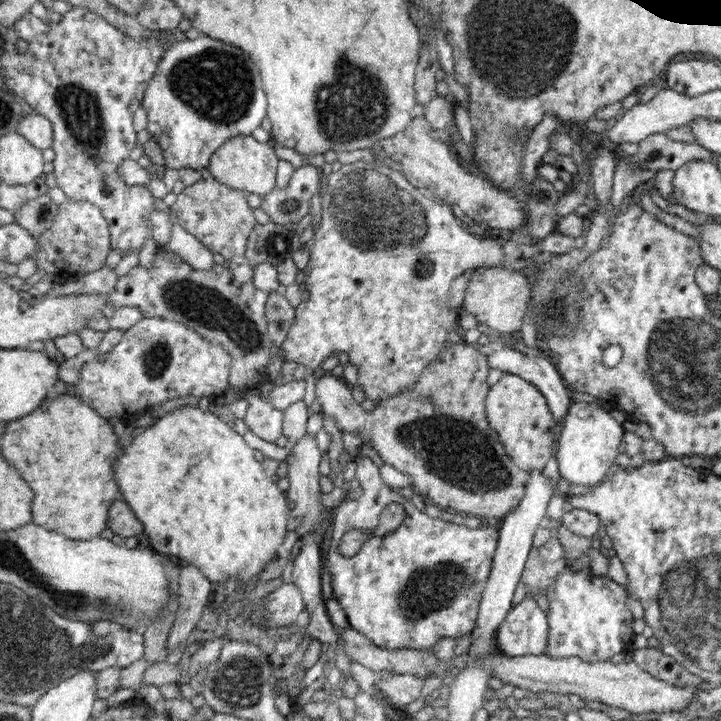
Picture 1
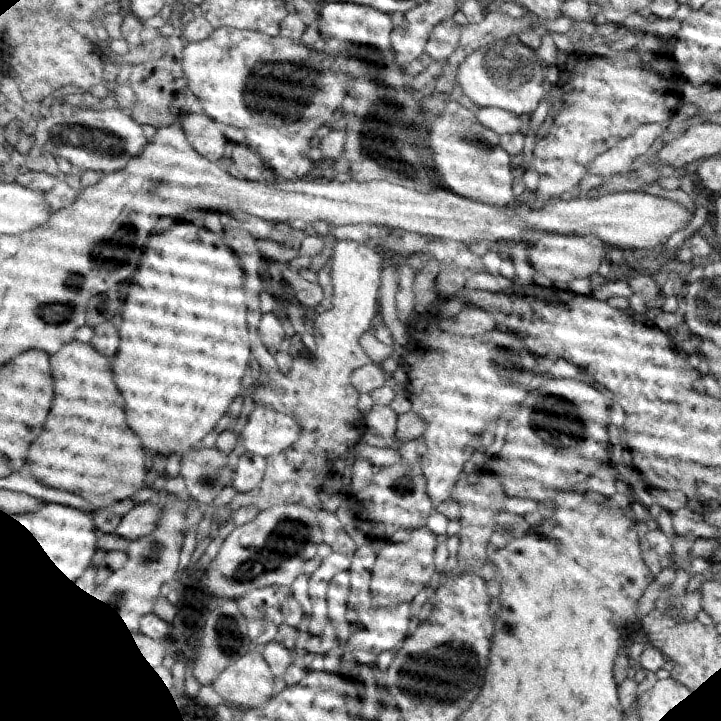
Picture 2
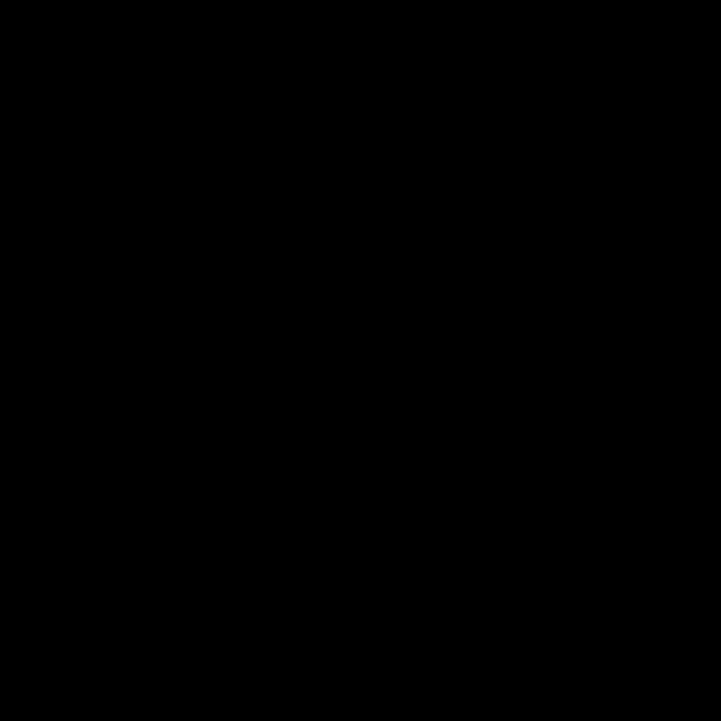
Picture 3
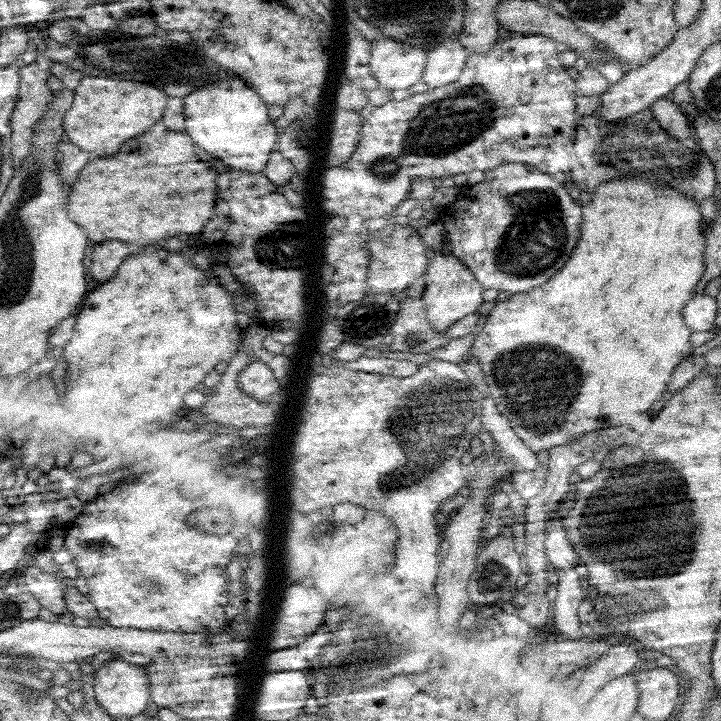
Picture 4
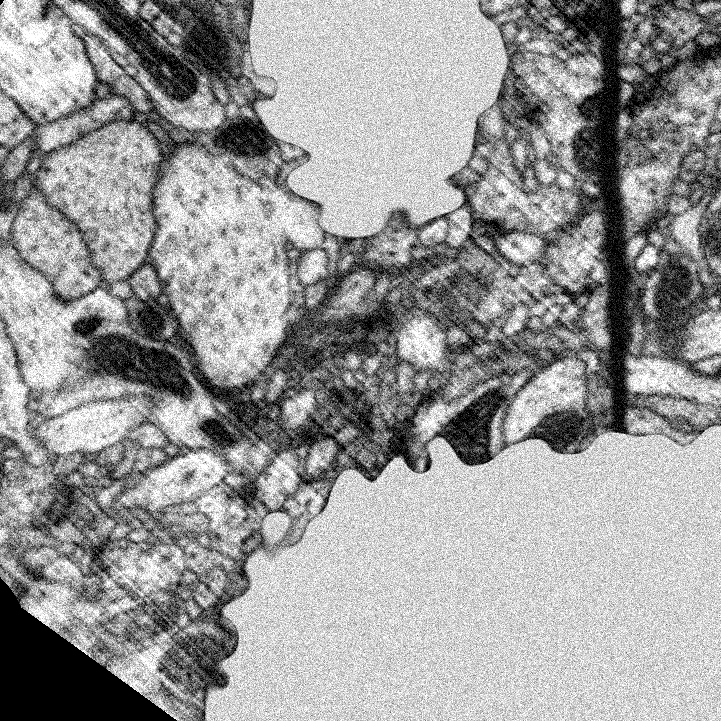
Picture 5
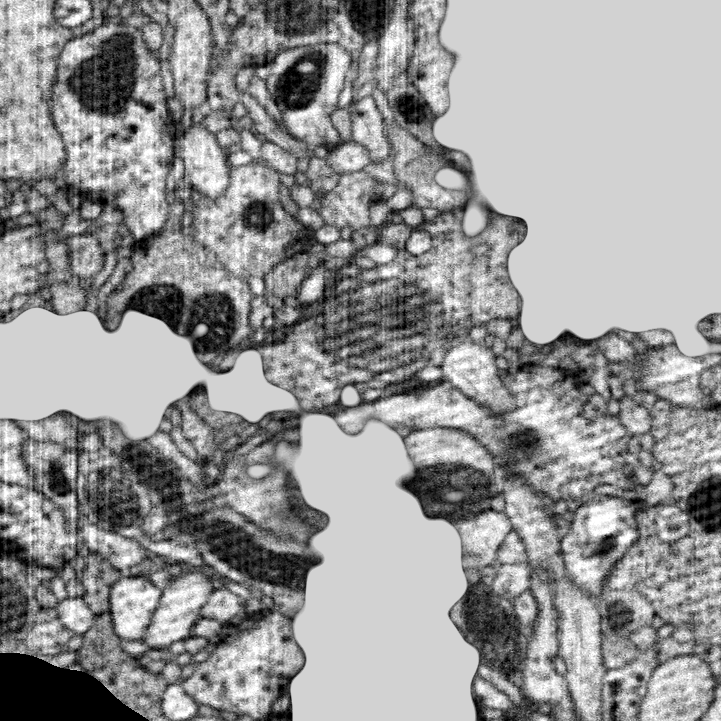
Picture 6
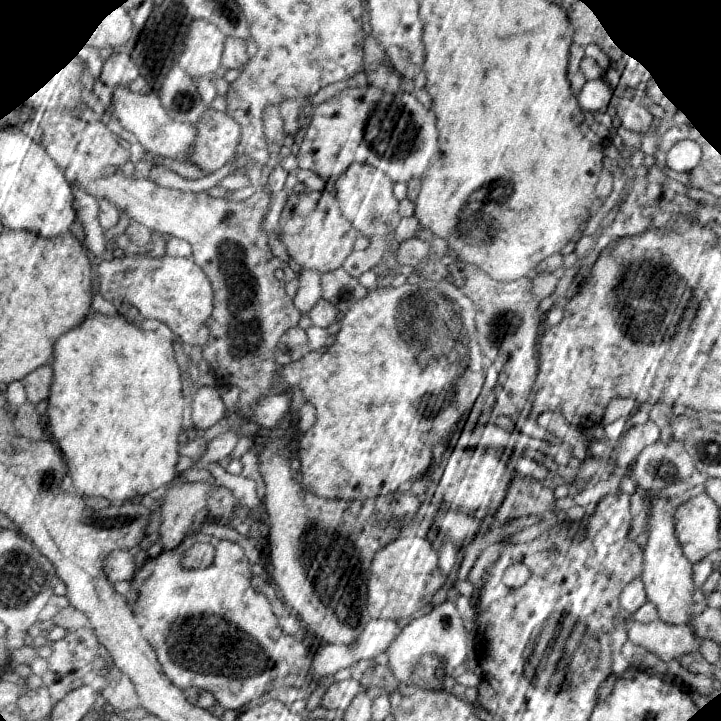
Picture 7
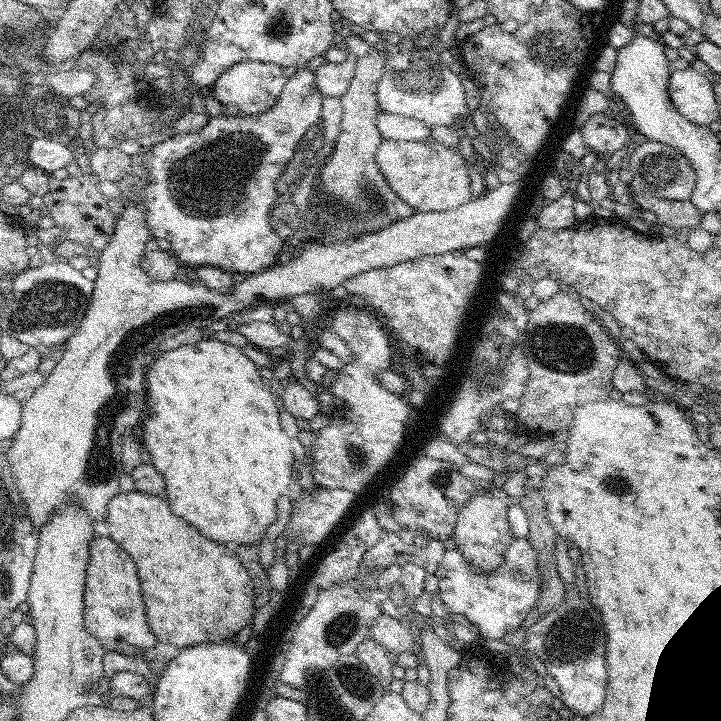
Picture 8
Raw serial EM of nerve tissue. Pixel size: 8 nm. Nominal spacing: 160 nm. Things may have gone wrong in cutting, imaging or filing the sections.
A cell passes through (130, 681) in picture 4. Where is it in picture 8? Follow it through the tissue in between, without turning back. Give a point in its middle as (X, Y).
(255, 87)

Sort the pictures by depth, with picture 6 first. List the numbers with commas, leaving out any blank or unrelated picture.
6, 5, 2, 8, 7, 1, 4

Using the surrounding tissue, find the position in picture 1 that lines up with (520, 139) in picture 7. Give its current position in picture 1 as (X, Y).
(312, 10)

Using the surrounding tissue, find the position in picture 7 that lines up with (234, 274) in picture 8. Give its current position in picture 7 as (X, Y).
(189, 542)

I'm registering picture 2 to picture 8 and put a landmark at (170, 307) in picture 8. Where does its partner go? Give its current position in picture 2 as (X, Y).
(200, 187)

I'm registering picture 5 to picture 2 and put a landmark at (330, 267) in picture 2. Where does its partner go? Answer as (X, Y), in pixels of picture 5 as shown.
(386, 330)

